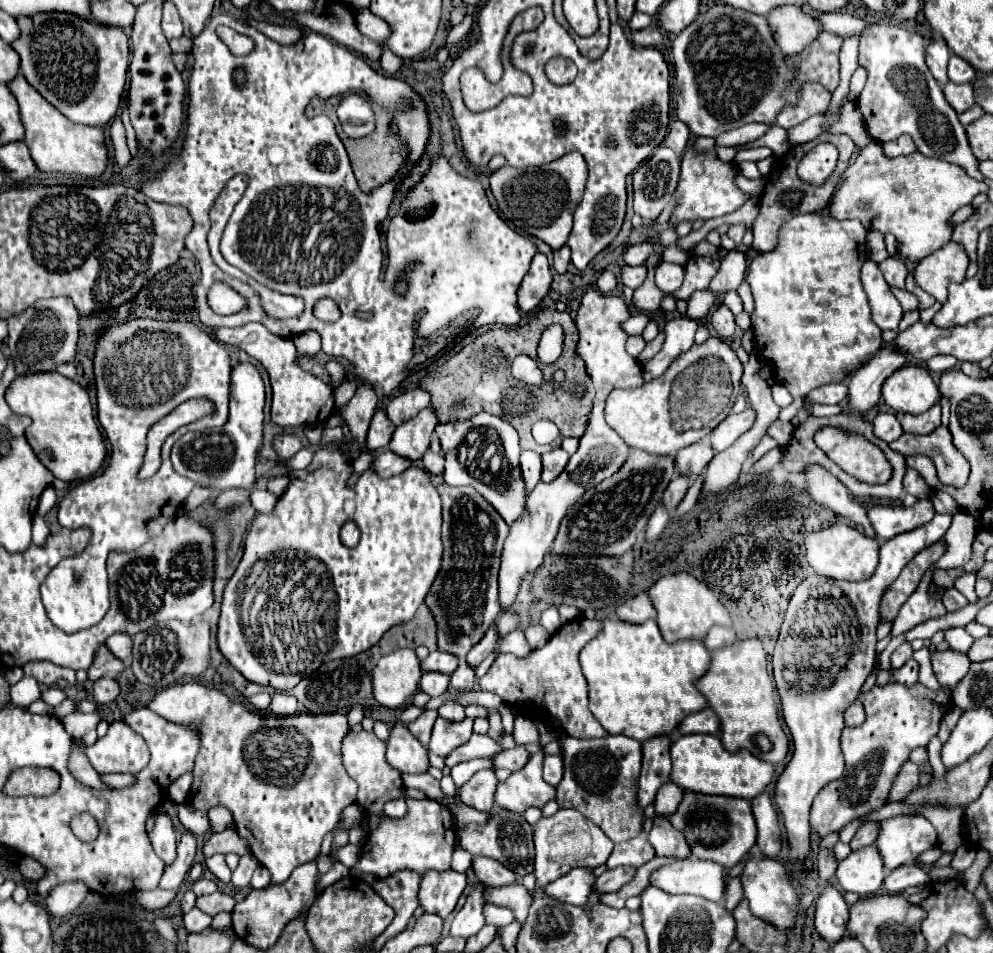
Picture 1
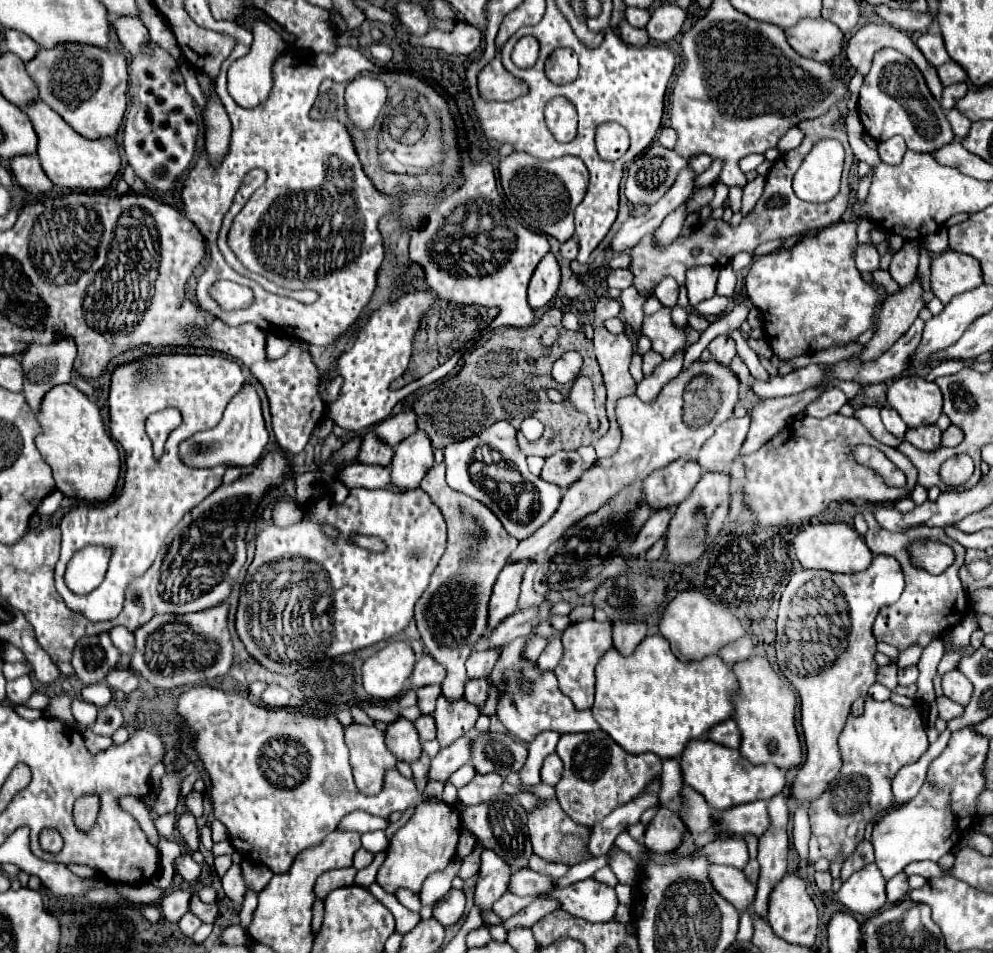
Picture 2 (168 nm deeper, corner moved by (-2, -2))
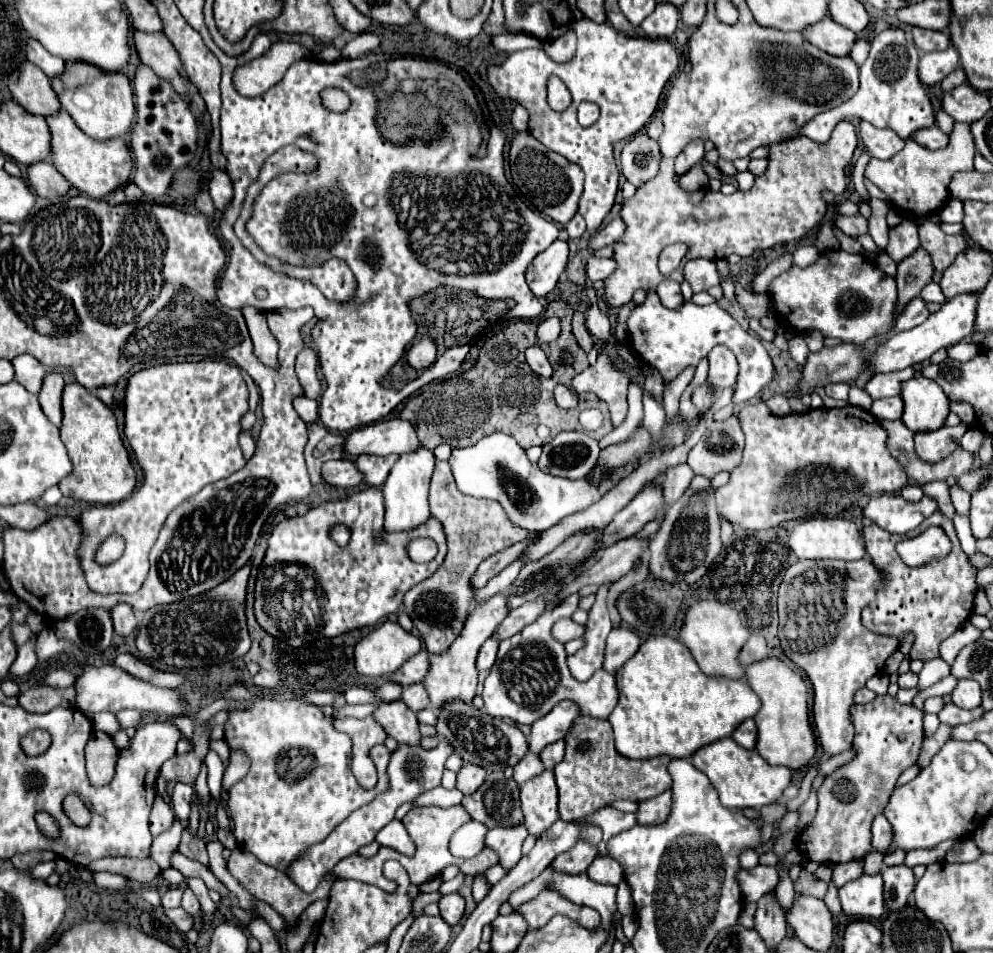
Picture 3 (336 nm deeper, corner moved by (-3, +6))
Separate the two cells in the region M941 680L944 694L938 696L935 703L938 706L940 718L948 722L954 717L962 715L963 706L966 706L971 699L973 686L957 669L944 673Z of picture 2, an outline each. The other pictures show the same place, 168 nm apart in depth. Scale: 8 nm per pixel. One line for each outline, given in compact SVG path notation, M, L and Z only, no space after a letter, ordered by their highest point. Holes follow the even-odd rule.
M953 669L944 673L941 680L943 695L956 701L956 703L960 703L960 705L966 706L971 699L973 686L965 675L958 672L957 669Z
M940 695L935 700L936 706L938 706L938 713L940 718L946 722L952 720L954 717L960 716L963 713L963 705L952 701L952 699L946 697L946 695Z

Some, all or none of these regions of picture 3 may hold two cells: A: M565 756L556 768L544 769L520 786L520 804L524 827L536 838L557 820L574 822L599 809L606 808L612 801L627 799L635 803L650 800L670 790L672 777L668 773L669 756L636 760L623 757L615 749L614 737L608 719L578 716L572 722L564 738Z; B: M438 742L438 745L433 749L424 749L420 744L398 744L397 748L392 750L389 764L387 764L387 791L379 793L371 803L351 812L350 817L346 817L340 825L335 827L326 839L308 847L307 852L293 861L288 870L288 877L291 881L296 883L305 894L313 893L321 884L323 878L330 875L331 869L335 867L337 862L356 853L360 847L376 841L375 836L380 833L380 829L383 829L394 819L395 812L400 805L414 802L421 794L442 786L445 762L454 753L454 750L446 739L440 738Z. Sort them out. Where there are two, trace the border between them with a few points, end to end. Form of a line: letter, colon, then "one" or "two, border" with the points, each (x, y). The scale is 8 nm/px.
A: two, border (552, 769), (557, 788), (559, 819)
B: one

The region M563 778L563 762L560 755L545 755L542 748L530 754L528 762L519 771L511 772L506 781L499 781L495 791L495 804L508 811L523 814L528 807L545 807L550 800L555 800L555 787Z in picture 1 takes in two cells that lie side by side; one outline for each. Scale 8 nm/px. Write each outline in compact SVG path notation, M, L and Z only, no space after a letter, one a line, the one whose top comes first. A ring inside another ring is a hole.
M542 748L533 754L530 754L528 762L519 771L511 772L506 781L499 781L495 791L495 804L498 804L508 811L523 814L528 807L545 807L550 800L555 800L555 788L548 785L543 779L543 760L544 751Z
M548 754L543 760L543 779L548 785L555 788L563 778L563 762L560 755Z

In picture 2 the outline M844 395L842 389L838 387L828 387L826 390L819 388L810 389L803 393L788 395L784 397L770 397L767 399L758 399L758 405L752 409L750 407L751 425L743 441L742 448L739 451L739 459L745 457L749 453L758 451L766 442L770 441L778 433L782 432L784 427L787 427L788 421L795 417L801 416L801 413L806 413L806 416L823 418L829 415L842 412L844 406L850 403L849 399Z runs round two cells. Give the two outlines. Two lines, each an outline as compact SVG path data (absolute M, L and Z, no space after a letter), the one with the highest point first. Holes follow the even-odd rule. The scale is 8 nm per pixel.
M821 387L804 391L795 395L788 395L784 397L770 397L767 399L758 399L758 405L752 409L750 407L749 413L751 414L751 425L743 441L742 448L739 451L739 459L745 457L749 453L758 451L766 442L770 441L778 433L782 432L784 427L787 427L788 421L795 417L801 416L806 405L811 403L813 399L818 398L822 394Z
M828 387L826 390L822 390L821 396L818 396L818 398L813 399L811 403L806 405L803 412L809 417L829 417L829 415L842 412L844 406L850 403L846 397L842 389Z

